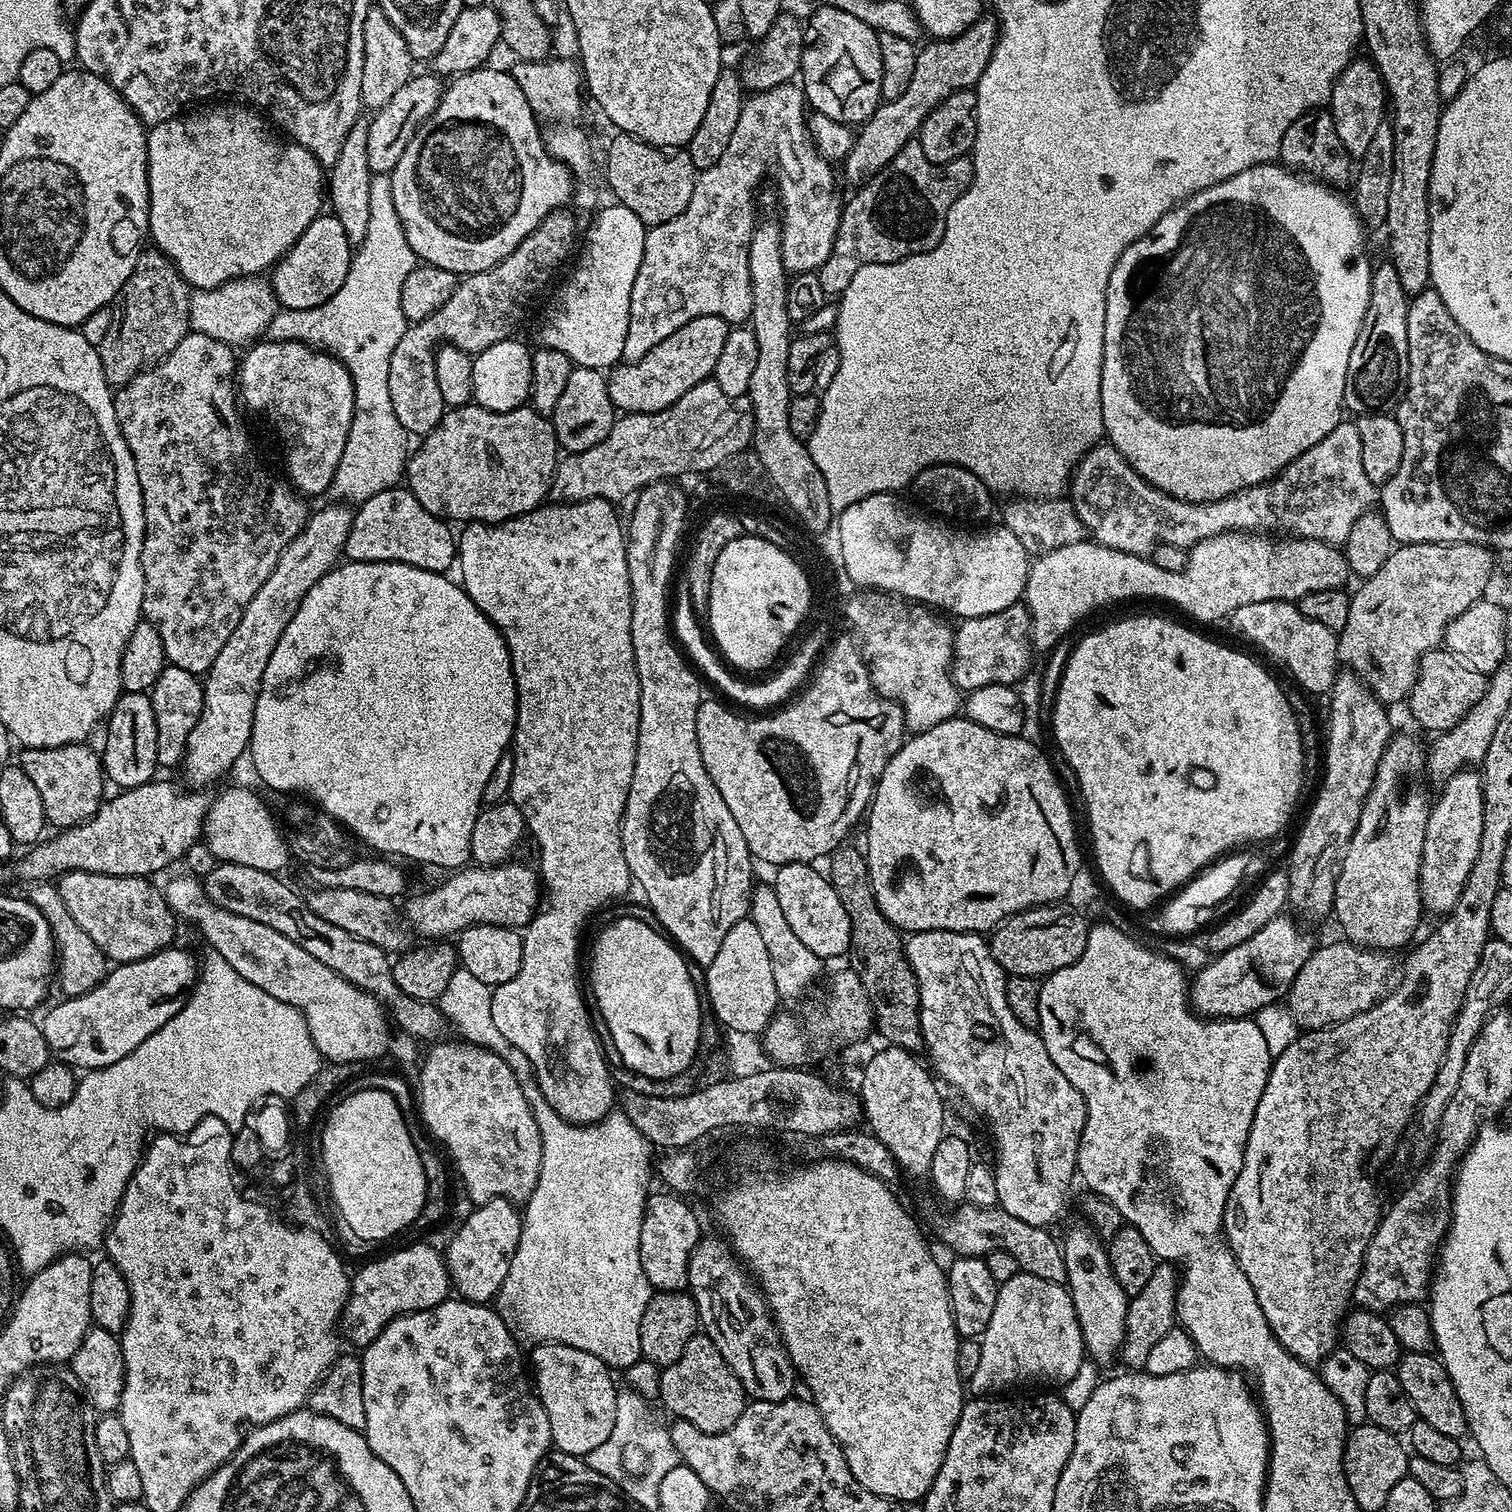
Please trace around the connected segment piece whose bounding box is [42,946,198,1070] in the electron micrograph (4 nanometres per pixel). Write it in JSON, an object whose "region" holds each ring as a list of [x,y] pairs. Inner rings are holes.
{"region":[[[176,947],[163,948],[158,954],[138,962],[116,964],[104,977],[104,981],[94,986],[92,993],[70,996],[61,999],[61,1004],[54,1005],[42,1019],[44,1037],[53,1057],[73,1070],[105,1068],[118,1062],[118,1058],[126,1058],[126,1054],[142,1046],[150,1034],[162,1030],[162,1026],[166,1026],[166,1022],[170,1022],[170,1018],[174,1018],[174,1014],[184,1008],[198,975],[197,957],[192,957],[184,948]]]}

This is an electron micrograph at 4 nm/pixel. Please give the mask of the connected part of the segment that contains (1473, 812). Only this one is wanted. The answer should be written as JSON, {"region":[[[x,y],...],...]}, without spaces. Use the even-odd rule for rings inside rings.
{"region":[[[1476,770],[1456,772],[1443,783],[1440,797],[1435,797],[1428,813],[1426,842],[1422,842],[1422,866],[1420,867],[1420,902],[1425,909],[1447,914],[1458,902],[1466,878],[1478,858],[1478,846],[1482,846],[1484,822],[1484,782]]]}

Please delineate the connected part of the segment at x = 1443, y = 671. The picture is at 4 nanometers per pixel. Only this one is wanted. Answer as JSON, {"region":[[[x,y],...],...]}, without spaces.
{"region":[[[1437,650],[1428,652],[1420,660],[1420,669],[1416,675],[1416,681],[1412,687],[1412,693],[1408,696],[1406,707],[1412,711],[1412,716],[1431,734],[1449,732],[1461,718],[1484,697],[1484,691],[1488,689],[1488,680],[1485,673],[1479,672],[1477,668],[1471,668],[1464,661],[1459,660],[1453,652]]]}

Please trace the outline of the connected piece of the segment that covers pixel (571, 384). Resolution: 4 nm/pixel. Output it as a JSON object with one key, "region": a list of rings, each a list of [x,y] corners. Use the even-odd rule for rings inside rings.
{"region":[[[573,367],[550,419],[556,443],[565,453],[581,452],[590,450],[590,446],[598,446],[598,442],[602,442],[602,438],[610,434],[614,422],[618,419],[618,410],[610,402],[607,375],[599,368]]]}

